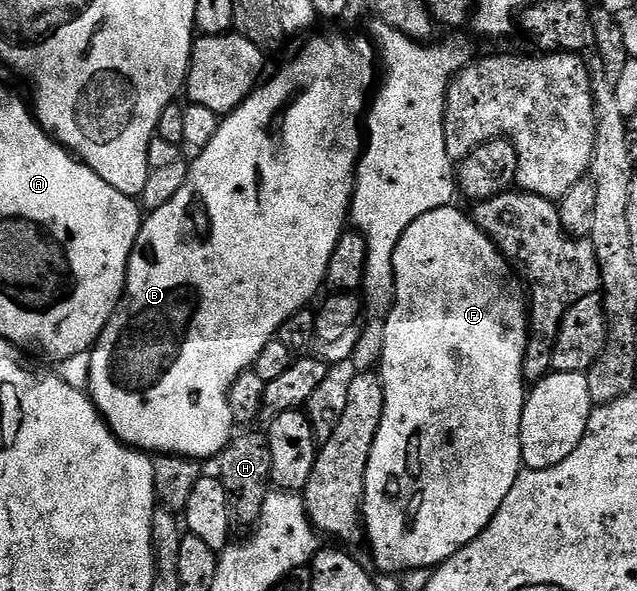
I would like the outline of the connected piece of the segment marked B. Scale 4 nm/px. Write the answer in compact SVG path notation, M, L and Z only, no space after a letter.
M335 32L328 36L313 37L267 85L264 83L256 87L241 102L241 106L220 119L217 134L213 134L211 141L196 155L199 157L190 161L185 186L181 186L181 190L177 190L177 194L173 194L165 206L150 213L140 223L137 242L127 263L127 284L123 287L123 297L119 299L115 313L90 351L91 402L106 420L111 433L127 447L148 454L218 457L231 443L237 428L227 397L233 382L237 382L239 375L254 365L251 363L266 350L267 343L278 337L279 327L293 314L308 307L315 295L320 295L319 287L324 287L329 258L333 258L333 246L337 246L339 235L345 231L345 221L351 211L355 174L361 155L361 121L368 111L369 97L377 84L377 48L368 37L367 40L363 36L338 36Z

